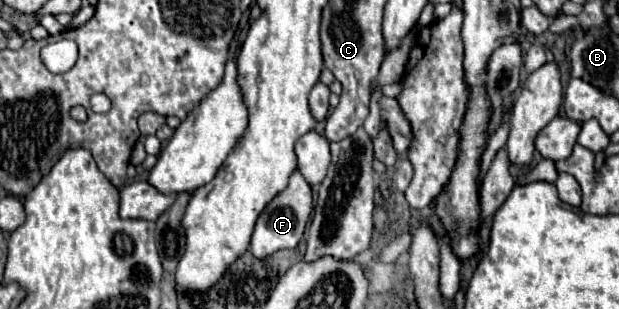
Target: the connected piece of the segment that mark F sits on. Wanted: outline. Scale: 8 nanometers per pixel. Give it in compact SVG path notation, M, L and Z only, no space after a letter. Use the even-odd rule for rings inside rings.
M299 169L291 173L289 177L289 185L277 193L277 197L273 197L269 201L269 205L261 211L257 223L255 223L255 231L251 237L251 247L249 251L257 257L257 259L265 259L267 255L279 251L279 249L295 249L297 243L303 237L305 225L309 221L309 215L313 211L313 193L311 193L311 185L305 181L305 177L301 177Z

